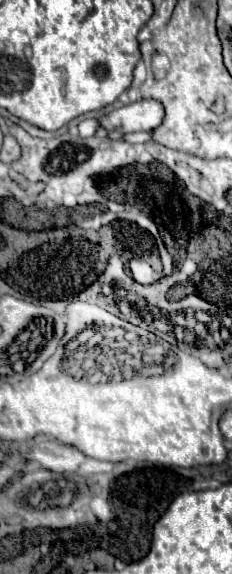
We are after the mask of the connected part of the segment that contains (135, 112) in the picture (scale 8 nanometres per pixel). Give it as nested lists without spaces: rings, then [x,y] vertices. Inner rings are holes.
[[[142,99],[106,113],[100,119],[100,127],[118,133],[152,131],[152,127],[160,125],[162,117],[164,117],[164,107],[160,107],[160,103],[156,103],[154,99]]]

